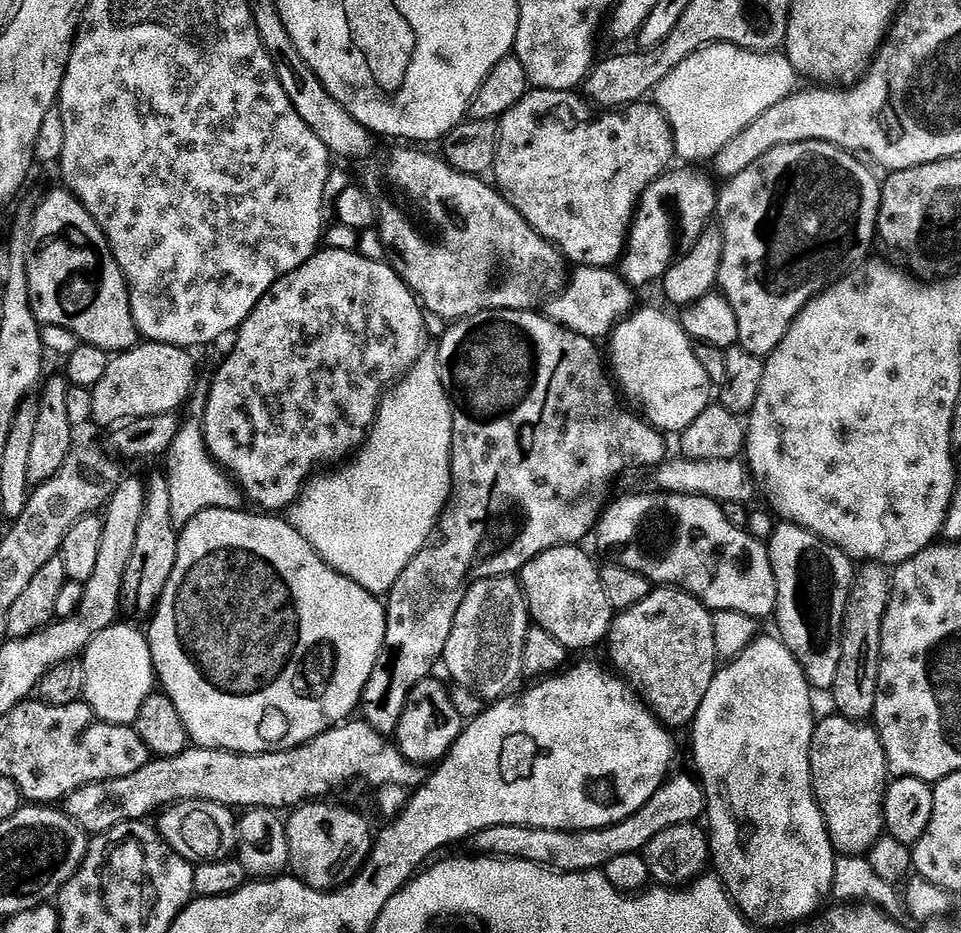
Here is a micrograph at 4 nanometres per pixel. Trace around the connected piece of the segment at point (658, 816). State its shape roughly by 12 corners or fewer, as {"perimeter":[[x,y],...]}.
{"perimeter":[[673,775],[630,818],[589,832],[490,826],[477,857],[602,870],[705,815],[699,779]]}

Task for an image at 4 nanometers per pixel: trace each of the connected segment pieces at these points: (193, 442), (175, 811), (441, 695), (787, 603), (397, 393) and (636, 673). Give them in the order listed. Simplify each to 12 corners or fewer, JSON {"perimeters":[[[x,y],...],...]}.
{"perimeters":[[[199,423],[166,453],[177,526],[205,508],[241,507],[237,481],[213,459]],[[209,800],[177,802],[158,831],[193,864],[229,859],[238,816]],[[449,685],[414,686],[395,743],[413,766],[443,760],[466,727]],[[777,523],[774,621],[813,689],[842,658],[853,561]],[[436,348],[288,524],[377,598],[452,498]],[[656,586],[612,621],[615,671],[669,729],[716,677],[713,613]]]}

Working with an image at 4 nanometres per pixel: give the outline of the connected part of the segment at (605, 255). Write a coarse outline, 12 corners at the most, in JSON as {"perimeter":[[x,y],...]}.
{"perimeter":[[529,90],[494,184],[565,261],[612,268],[676,156],[654,102]]}

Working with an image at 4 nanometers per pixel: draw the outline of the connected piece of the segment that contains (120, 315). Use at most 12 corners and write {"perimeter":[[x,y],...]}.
{"perimeter":[[67,190],[34,210],[41,325],[110,354],[136,347],[128,283]]}

